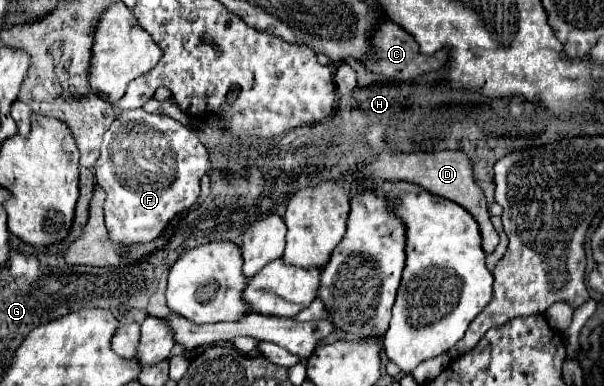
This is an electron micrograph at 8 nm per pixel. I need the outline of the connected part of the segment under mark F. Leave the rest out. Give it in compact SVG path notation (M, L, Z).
M143 109L121 113L103 137L95 181L105 189L105 225L117 245L155 241L171 219L187 213L199 199L201 177L209 169L207 149L185 125Z

